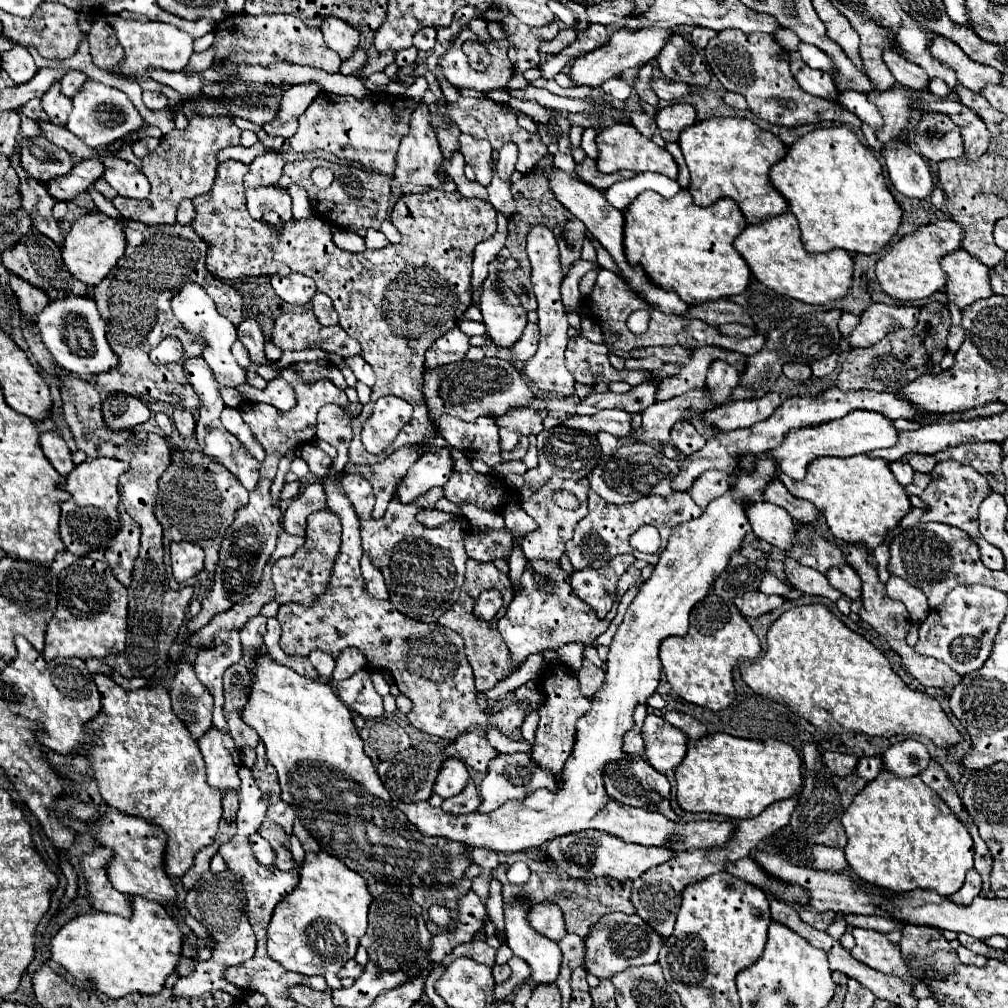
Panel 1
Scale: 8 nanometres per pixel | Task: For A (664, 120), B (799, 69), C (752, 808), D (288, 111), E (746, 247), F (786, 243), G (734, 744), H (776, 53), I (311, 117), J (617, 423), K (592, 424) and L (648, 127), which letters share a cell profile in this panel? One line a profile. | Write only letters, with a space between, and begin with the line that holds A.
A
B
C G
D
E F
H
I
J K
L

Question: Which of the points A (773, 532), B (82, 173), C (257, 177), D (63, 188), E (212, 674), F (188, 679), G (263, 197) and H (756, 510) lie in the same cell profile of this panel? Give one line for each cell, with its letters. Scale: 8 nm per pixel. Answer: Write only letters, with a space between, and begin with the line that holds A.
A H
B D
C
E
F
G

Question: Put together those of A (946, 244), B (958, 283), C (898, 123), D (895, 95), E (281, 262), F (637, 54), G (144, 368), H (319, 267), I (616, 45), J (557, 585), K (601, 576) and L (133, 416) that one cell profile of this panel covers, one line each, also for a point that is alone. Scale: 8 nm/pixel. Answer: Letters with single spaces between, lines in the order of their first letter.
A
B
C D
E H
F I
G
J
K
L

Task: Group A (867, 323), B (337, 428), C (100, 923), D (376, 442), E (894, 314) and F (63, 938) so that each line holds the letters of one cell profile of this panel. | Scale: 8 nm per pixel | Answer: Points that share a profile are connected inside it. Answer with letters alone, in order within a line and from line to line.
A E
B
C F
D

